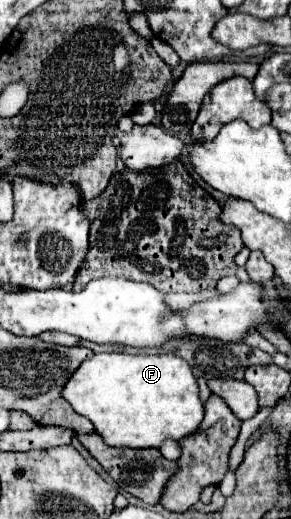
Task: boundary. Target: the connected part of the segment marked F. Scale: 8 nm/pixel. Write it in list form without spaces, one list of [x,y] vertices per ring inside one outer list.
[[[95,354],[75,370],[61,390],[61,396],[77,414],[93,422],[95,432],[105,444],[115,448],[159,448],[167,438],[181,440],[195,432],[203,420],[203,402],[199,400],[199,386],[191,366],[173,354]]]

